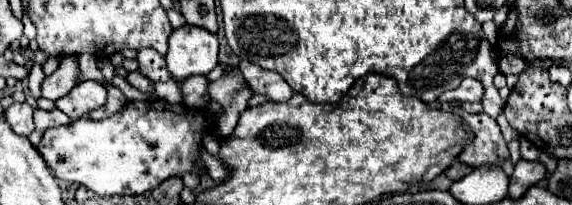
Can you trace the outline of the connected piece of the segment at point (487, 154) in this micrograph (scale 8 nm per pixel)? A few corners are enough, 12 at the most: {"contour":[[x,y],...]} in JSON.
{"contour":[[485,112],[459,114],[475,134],[459,154],[471,168],[501,166],[511,176],[507,142]]}

